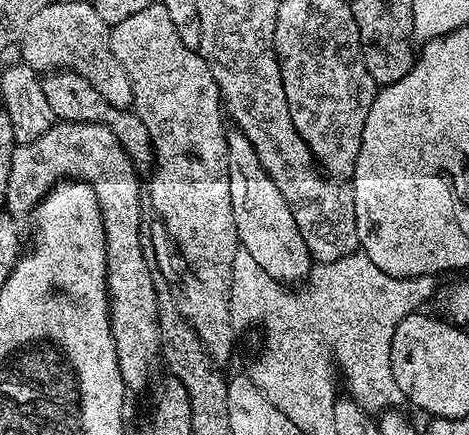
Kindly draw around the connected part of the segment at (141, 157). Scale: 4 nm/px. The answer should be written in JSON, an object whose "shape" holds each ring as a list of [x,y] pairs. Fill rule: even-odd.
{"shape":[[[56,70],[48,73],[42,79],[42,84],[45,100],[49,100],[49,108],[53,108],[58,121],[96,122],[107,126],[109,132],[113,132],[113,136],[117,136],[124,152],[127,153],[136,167],[143,168],[143,166],[150,167],[152,165],[153,151],[149,128],[145,128],[145,124],[141,124],[141,120],[130,109],[122,110],[109,104],[109,100],[102,98],[97,92],[97,88],[93,88],[93,84],[89,84],[89,80],[85,80],[74,70]]]}

